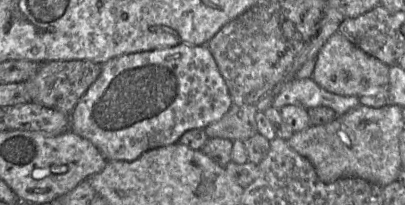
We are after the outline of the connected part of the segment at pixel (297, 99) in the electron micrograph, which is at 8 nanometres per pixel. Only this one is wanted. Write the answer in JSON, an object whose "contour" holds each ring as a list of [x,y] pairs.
{"contour":[[[287,78],[276,86],[277,94],[272,107],[280,109],[285,105],[294,105],[305,109],[326,106],[343,115],[360,105],[356,96],[337,95],[320,87],[313,78]]]}

